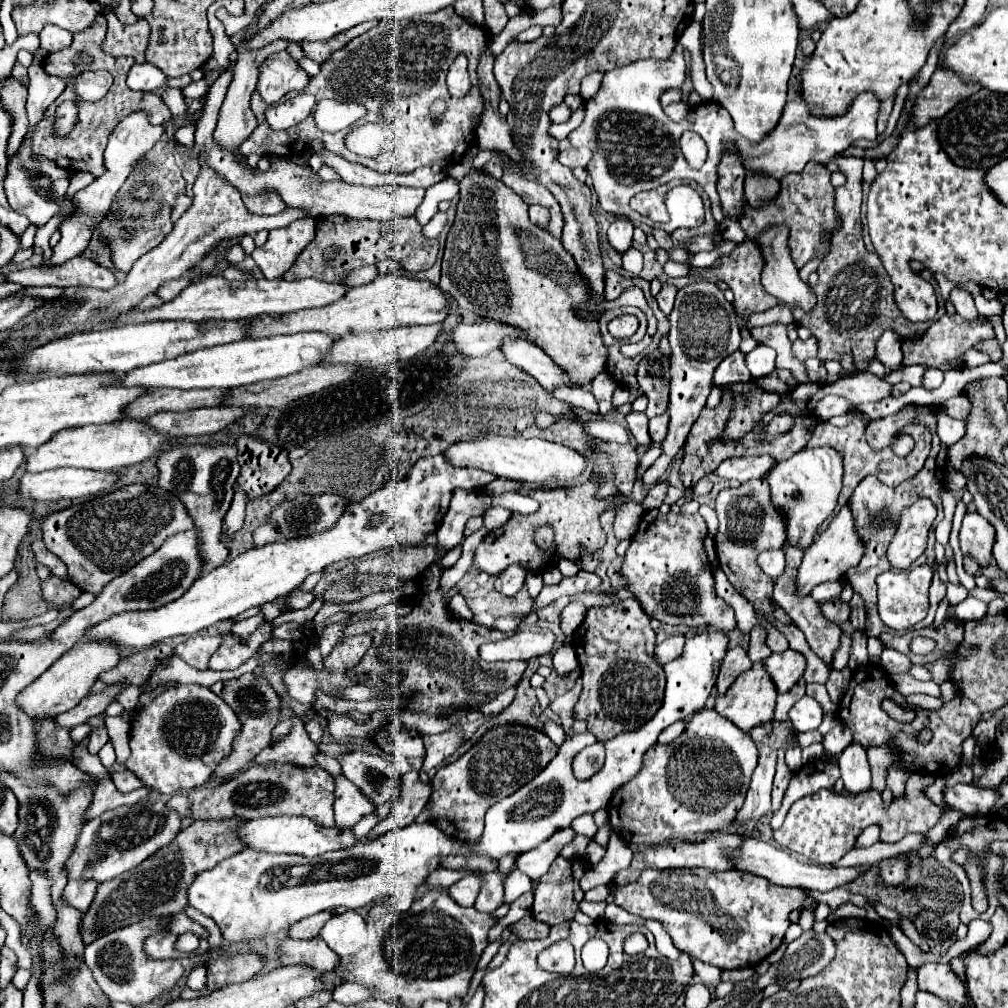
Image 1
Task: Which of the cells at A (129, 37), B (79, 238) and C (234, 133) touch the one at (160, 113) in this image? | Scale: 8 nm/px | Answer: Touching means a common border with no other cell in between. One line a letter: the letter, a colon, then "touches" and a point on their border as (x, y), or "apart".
A: touches (104, 39)
B: touches (115, 126)
C: apart

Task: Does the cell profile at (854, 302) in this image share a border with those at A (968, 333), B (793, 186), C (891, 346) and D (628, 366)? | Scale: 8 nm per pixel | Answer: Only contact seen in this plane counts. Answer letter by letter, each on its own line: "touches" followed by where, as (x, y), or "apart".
A: touches (921, 334)
B: touches (836, 212)
C: touches (881, 336)
D: apart

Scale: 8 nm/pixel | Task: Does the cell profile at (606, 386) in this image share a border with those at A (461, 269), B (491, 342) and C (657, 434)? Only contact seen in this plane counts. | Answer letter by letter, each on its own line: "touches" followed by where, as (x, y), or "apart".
A: touches (595, 377)
B: apart
C: apart

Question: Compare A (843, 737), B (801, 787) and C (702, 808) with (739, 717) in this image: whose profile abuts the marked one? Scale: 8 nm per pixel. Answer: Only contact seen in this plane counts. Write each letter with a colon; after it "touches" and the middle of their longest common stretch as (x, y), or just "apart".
A: apart
B: apart
C: touches (730, 721)

